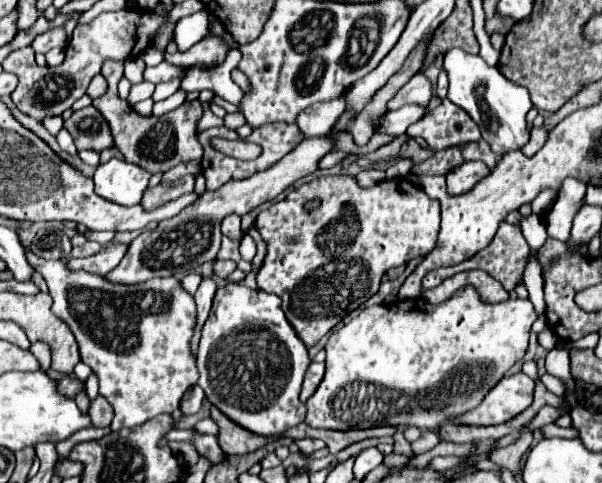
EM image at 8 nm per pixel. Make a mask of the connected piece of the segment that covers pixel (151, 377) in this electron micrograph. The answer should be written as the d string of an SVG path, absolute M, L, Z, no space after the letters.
M32 251L26 253L28 263L44 277L48 293L54 299L54 313L66 321L80 345L80 357L98 377L98 393L110 401L114 409L112 431L124 427L138 427L148 419L172 413L180 407L186 389L198 381L196 359L190 357L190 329L194 329L194 297L186 293L176 277L154 277L136 285L120 285L108 281L104 275L88 271L72 271L64 261L46 261Z

